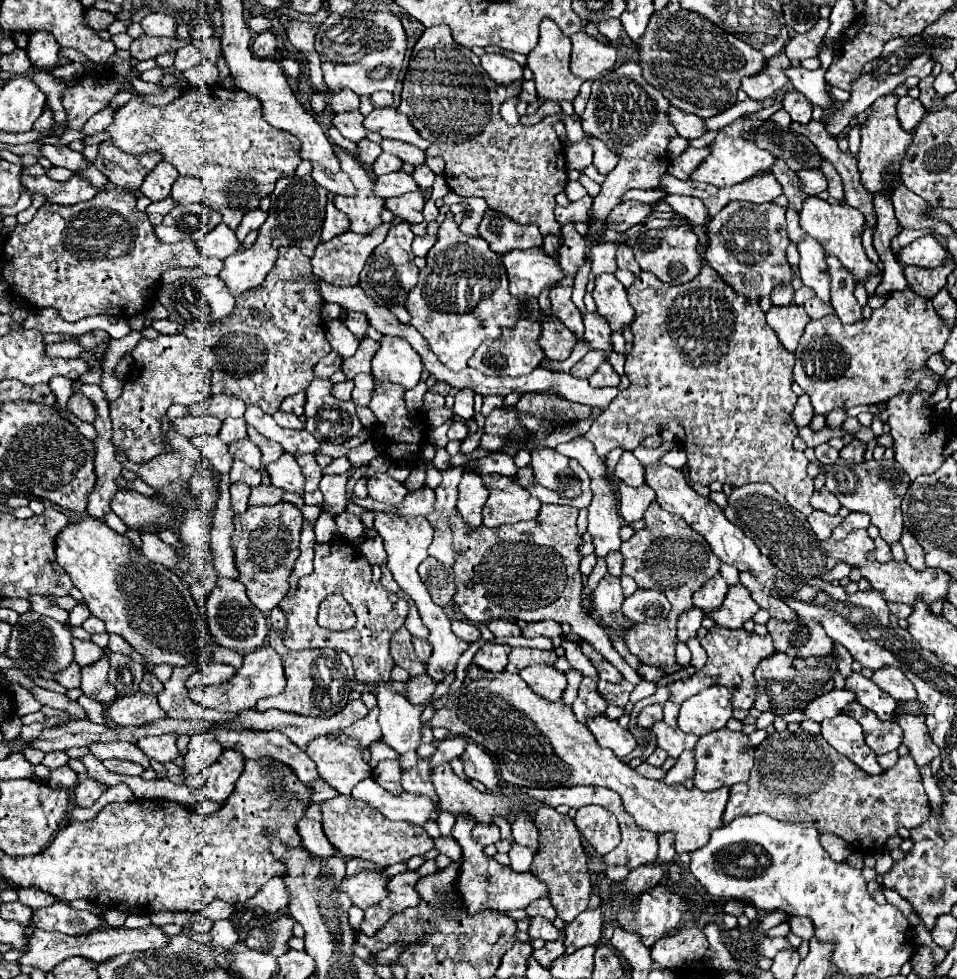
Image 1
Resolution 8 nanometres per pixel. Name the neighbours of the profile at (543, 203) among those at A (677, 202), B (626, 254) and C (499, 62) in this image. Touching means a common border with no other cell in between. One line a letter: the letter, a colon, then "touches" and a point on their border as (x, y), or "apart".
A: apart
B: apart
C: touches (493, 79)

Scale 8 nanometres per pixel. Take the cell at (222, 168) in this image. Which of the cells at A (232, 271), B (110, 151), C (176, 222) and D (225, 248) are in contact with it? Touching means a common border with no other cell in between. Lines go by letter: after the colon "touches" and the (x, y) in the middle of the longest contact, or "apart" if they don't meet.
A: touches (277, 180)
B: touches (137, 154)
C: touches (214, 210)
D: touches (229, 226)

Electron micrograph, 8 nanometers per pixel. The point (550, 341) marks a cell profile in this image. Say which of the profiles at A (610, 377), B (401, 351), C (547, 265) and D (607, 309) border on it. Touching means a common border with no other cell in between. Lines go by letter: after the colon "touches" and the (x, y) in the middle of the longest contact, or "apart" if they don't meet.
A: apart
B: apart
C: touches (542, 291)
D: apart

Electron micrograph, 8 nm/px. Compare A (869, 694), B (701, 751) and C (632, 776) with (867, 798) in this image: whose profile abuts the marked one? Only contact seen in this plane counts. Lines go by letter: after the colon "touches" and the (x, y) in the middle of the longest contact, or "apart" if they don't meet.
A: apart
B: touches (750, 771)
C: touches (725, 806)

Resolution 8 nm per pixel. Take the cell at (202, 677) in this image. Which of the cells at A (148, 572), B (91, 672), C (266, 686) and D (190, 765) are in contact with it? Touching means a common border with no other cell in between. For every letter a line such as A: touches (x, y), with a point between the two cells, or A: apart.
A: touches (204, 665)
B: apart
C: touches (214, 684)
D: apart

